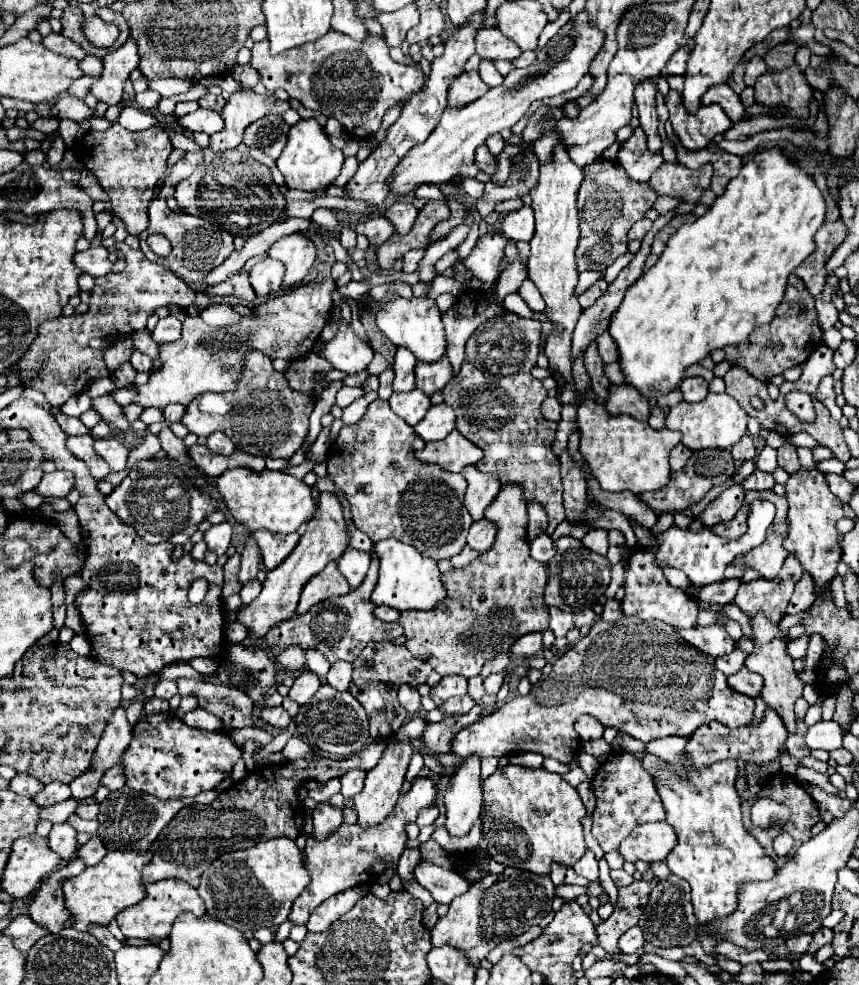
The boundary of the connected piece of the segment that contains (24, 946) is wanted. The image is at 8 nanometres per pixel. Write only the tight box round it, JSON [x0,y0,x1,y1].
[2,915,46,953]

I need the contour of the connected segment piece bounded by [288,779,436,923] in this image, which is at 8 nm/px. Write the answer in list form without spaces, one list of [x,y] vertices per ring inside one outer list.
[[[416,779],[412,783],[412,789],[400,797],[400,801],[396,803],[396,809],[386,817],[386,821],[382,825],[372,827],[372,829],[360,829],[356,823],[354,825],[340,825],[324,841],[314,839],[312,817],[308,815],[304,821],[304,835],[308,837],[304,853],[306,853],[306,869],[308,869],[312,881],[308,883],[308,889],[304,889],[304,893],[300,893],[300,897],[296,897],[288,919],[292,923],[306,923],[310,913],[322,901],[332,897],[334,893],[346,891],[346,889],[356,887],[356,885],[368,885],[378,875],[382,875],[390,869],[396,869],[398,859],[404,851],[404,843],[408,839],[404,825],[416,821],[418,811],[428,807],[428,805],[434,805],[434,801],[436,801],[434,783],[430,779]]]

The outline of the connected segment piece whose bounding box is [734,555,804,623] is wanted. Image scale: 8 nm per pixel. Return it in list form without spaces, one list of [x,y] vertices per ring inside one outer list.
[[[790,555],[776,579],[756,579],[750,583],[742,583],[734,599],[734,605],[750,617],[752,613],[766,611],[768,619],[776,623],[782,619],[788,599],[792,597],[794,585],[800,581],[802,573],[804,571],[798,565],[796,557]]]

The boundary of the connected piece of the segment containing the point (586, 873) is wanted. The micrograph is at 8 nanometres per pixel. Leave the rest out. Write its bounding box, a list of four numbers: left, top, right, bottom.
[574,849,602,887]

